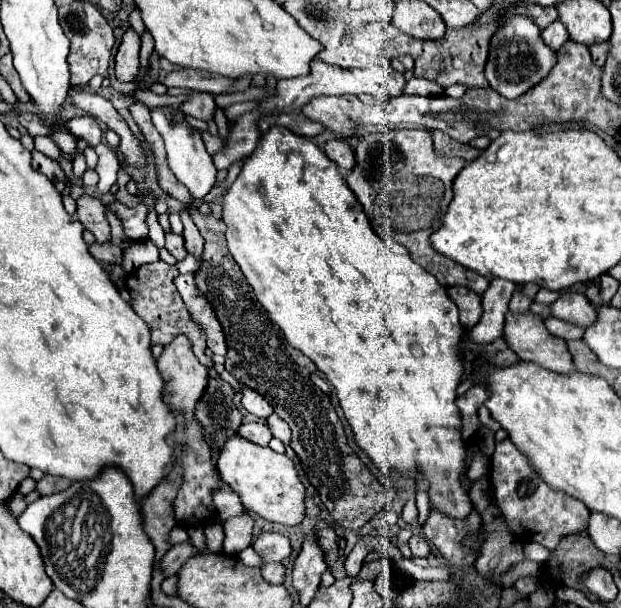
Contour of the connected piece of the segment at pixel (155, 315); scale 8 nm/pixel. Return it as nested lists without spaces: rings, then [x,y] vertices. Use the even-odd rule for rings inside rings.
[[[162,260],[158,262],[152,262],[152,264],[144,264],[140,266],[136,272],[128,274],[128,280],[126,280],[126,288],[132,296],[132,308],[134,312],[150,326],[150,332],[152,332],[152,344],[162,344],[166,346],[174,336],[178,334],[186,334],[192,342],[192,348],[194,348],[194,354],[196,358],[204,364],[204,366],[212,366],[212,358],[208,358],[204,354],[206,350],[206,334],[204,330],[200,328],[200,324],[190,316],[182,296],[178,294],[176,286],[174,286],[174,278],[178,276],[178,270],[176,266],[170,266]]]

